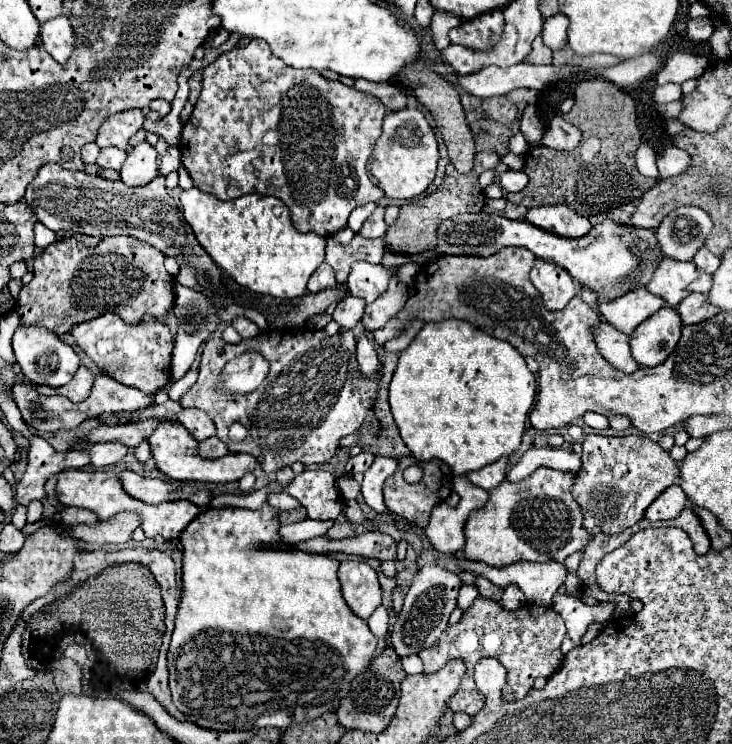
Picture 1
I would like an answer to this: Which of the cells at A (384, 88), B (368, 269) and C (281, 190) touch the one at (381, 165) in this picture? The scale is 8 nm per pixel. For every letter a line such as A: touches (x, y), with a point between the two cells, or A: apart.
A: touches (397, 109)
B: apart
C: touches (370, 154)

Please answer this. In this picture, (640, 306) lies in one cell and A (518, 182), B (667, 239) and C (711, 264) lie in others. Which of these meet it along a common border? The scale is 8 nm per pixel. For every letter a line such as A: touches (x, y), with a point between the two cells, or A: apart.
A: apart
B: apart
C: apart

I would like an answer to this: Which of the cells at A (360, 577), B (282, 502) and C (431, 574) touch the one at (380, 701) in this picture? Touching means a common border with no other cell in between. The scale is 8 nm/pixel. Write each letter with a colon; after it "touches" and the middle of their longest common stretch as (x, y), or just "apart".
A: apart
B: apart
C: touches (394, 652)

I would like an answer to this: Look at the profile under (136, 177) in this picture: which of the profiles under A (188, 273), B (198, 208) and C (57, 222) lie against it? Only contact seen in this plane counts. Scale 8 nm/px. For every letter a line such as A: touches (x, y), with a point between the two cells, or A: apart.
A: apart
B: apart
C: touches (137, 185)

